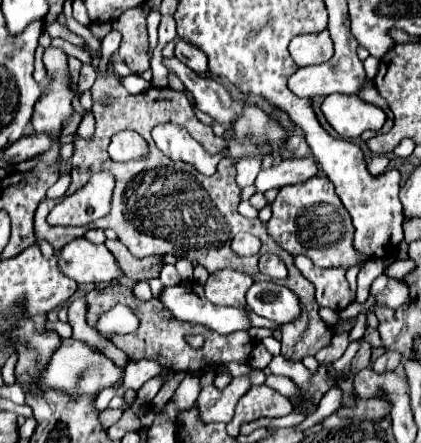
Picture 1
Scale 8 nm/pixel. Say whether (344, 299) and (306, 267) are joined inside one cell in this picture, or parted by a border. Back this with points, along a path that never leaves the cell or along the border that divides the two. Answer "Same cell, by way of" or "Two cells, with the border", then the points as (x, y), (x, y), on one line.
Same cell, by way of (330, 286)

